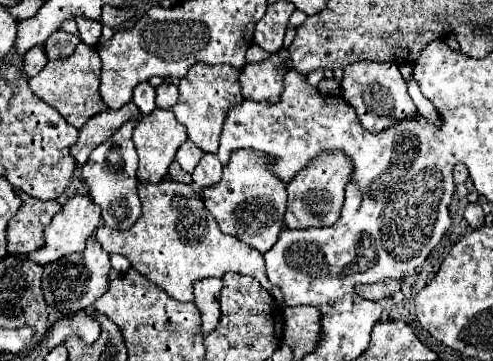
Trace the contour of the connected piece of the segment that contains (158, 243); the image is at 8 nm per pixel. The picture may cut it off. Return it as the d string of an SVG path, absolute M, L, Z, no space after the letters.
M171 179L159 183L139 183L139 195L143 215L131 229L117 231L111 227L97 227L95 237L107 253L127 257L135 271L145 275L177 301L193 299L193 291L189 291L189 287L195 281L205 277L223 277L227 271L255 277L277 303L283 301L281 291L273 287L265 275L263 255L239 239L221 233L215 217L203 207L203 201L197 197L197 189L193 185L183 185Z

